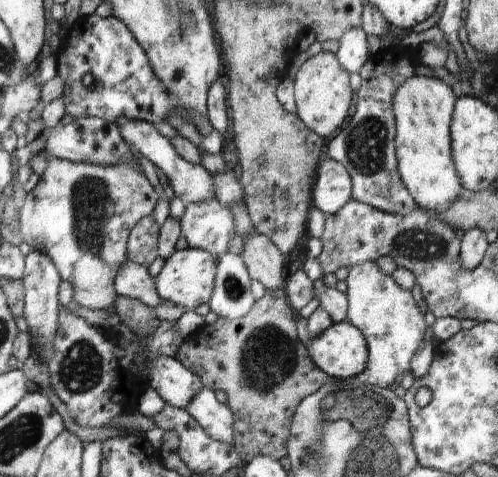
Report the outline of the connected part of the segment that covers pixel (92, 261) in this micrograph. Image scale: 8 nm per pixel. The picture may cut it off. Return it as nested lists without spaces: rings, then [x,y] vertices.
[[[48,158],[47,166],[41,175],[37,185],[26,194],[24,205],[21,207],[19,213],[19,235],[28,245],[33,245],[36,249],[46,254],[52,261],[58,265],[62,272],[63,279],[68,279],[73,284],[73,300],[79,303],[82,307],[96,309],[106,309],[113,307],[114,300],[118,295],[114,287],[114,280],[119,268],[127,259],[127,239],[129,238],[132,228],[147,215],[153,213],[156,202],[158,201],[158,194],[150,184],[146,174],[144,174],[142,166],[138,162],[125,162],[118,160],[113,164],[95,164],[90,162],[75,162],[67,160],[66,158]]]

